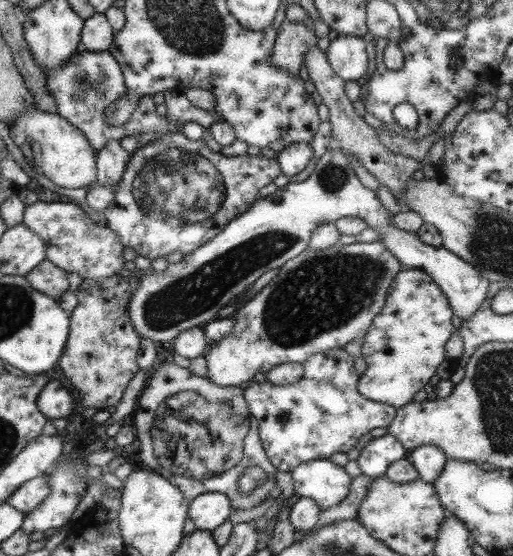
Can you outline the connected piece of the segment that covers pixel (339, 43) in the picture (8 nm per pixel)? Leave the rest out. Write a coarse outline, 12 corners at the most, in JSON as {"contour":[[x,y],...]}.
{"contour":[[356,36],[329,41],[325,56],[344,82],[363,81],[370,48]]}

